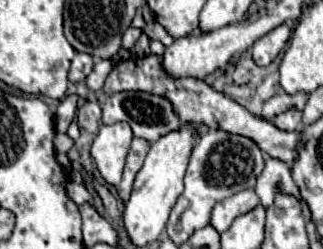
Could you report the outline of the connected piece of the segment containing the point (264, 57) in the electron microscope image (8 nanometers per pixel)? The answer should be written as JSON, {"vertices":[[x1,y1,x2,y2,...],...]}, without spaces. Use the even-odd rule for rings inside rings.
{"vertices":[[283,24,275,30,271,30,269,34,265,34,263,38,259,38,253,46,251,46,251,52,253,52,253,60,257,66,269,66,277,54,285,48,289,40,289,28]]}

